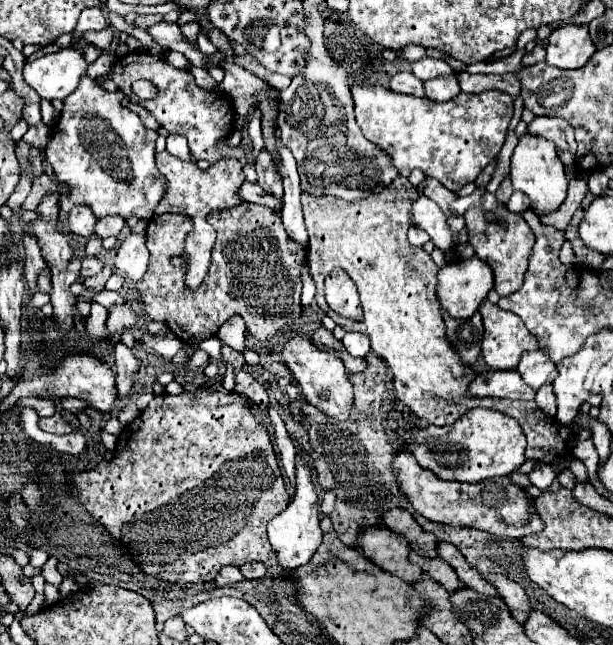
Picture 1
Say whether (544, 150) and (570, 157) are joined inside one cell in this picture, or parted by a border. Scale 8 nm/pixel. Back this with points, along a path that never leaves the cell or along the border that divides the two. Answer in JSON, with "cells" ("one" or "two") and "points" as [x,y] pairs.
{"cells":"two","points":[[528,132],[533,133],[534,135],[545,137],[547,140],[553,141],[557,147],[558,157],[565,166]]}

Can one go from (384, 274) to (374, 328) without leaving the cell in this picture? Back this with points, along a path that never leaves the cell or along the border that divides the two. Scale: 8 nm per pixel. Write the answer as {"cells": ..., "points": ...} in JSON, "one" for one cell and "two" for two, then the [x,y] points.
{"cells":"one","points":[[377,302]]}

